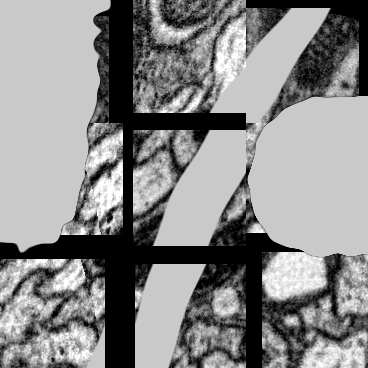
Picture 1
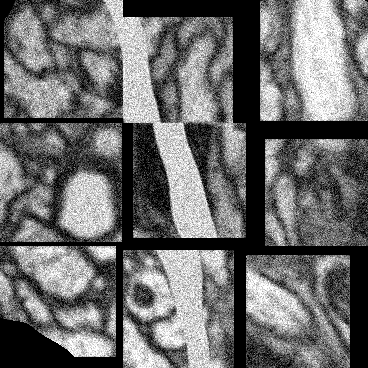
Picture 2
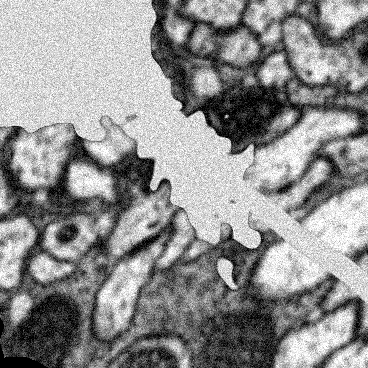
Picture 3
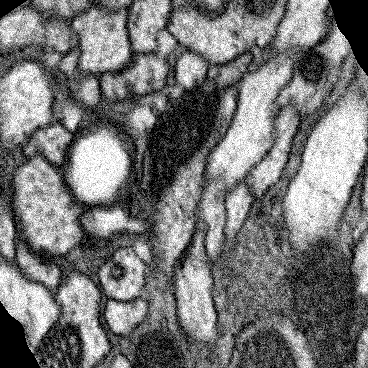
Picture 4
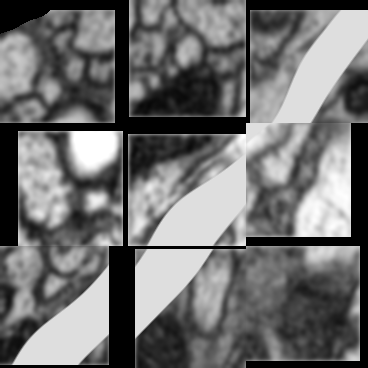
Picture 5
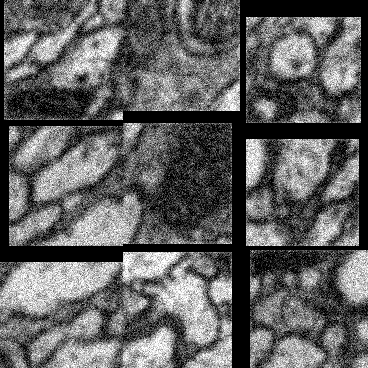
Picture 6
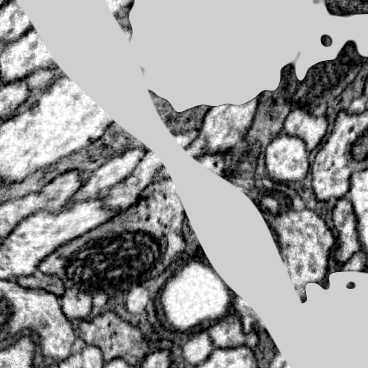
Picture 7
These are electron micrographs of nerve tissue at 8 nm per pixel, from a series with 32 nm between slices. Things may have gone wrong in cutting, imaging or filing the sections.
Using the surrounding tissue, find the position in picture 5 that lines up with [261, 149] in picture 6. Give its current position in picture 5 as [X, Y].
[80, 161]

